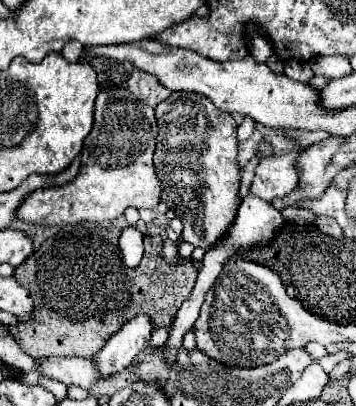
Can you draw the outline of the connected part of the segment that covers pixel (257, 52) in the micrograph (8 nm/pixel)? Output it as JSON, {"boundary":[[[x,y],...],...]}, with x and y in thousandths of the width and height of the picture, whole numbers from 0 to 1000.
{"boundary":[[[728,94],[728,99],[711,99],[711,103],[705,103],[699,128],[705,128],[705,138],[711,138],[722,153],[744,153],[744,148],[767,133],[767,113],[761,113],[756,99]]]}

